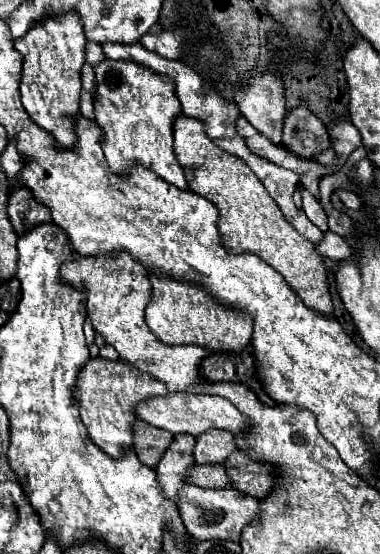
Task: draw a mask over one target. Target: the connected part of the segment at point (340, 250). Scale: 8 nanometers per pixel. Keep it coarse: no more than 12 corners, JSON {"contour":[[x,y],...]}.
{"contour":[[329,230],[315,244],[321,256],[347,260],[353,252],[349,242]]}

